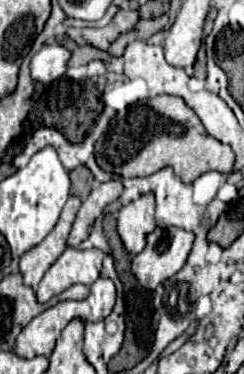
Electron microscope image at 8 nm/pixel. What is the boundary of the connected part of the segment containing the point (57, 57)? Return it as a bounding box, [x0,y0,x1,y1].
[30,43,70,83]

